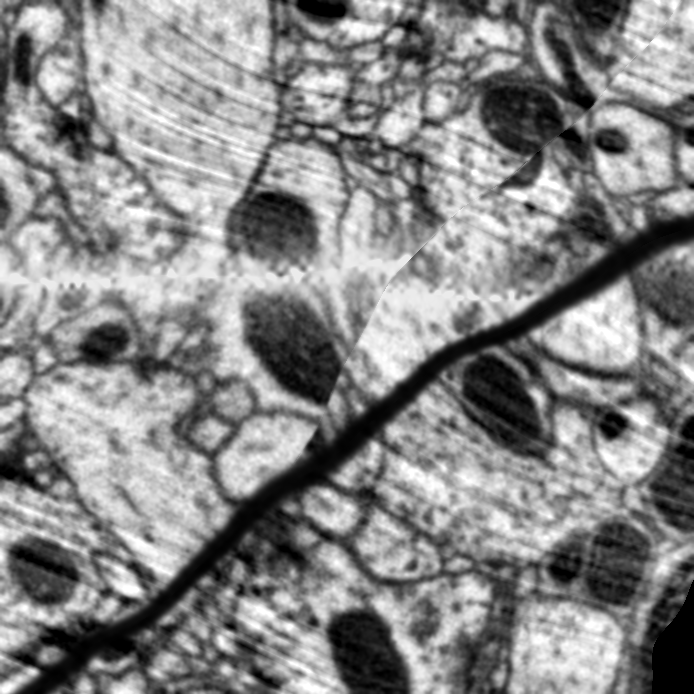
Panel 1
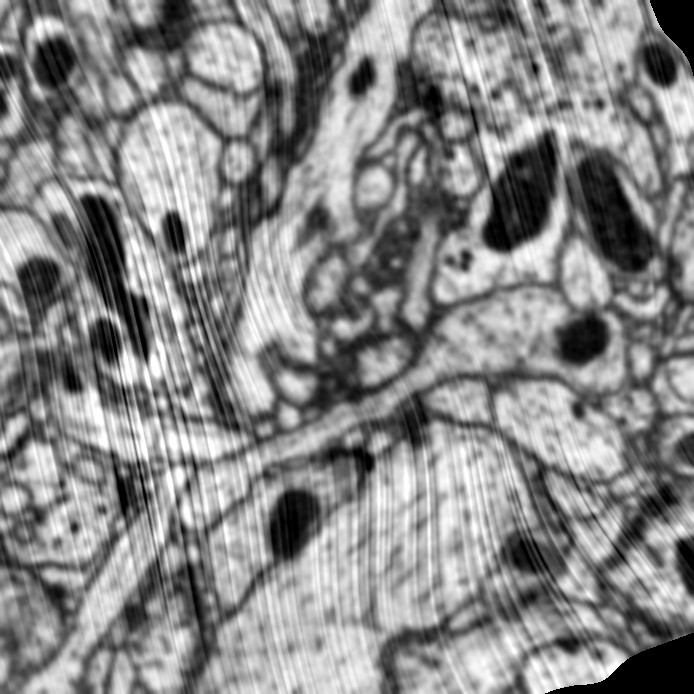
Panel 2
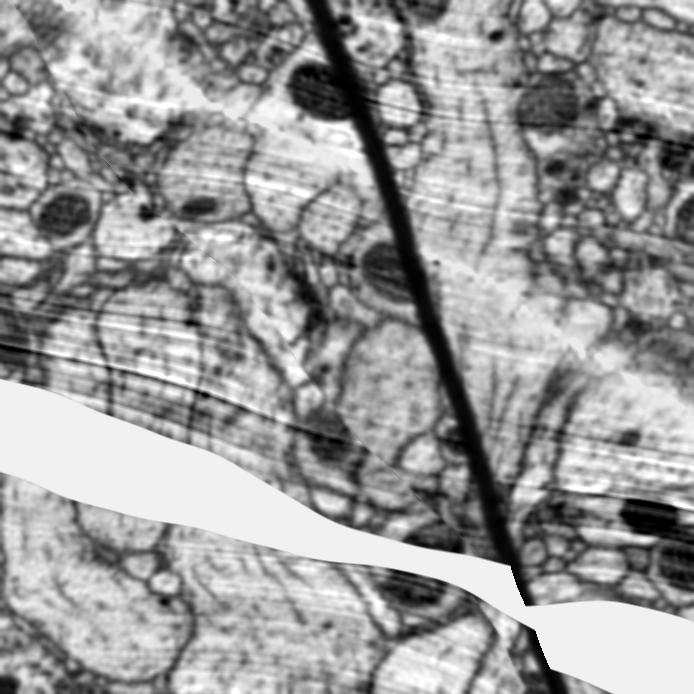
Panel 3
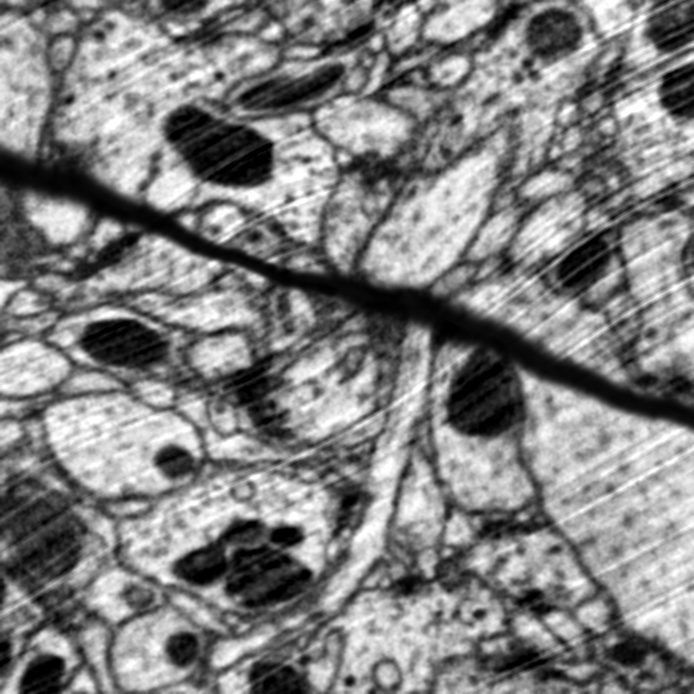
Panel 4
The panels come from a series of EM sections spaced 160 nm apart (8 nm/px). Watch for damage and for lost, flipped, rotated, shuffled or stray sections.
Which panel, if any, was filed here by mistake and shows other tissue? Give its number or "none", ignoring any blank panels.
3

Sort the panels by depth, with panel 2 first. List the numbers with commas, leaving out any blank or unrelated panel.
2, 4, 1

